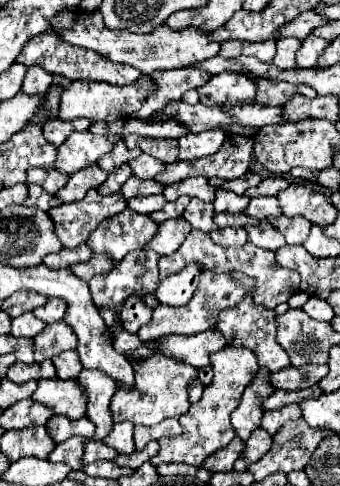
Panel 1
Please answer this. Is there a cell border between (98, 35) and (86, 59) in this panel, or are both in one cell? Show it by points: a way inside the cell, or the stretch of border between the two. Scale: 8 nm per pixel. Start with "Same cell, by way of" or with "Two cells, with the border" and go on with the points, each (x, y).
Two cells, with the border (60, 36), (62, 40), (76, 46), (82, 46), (83, 49), (92, 49), (94, 52), (109, 58), (112, 62), (129, 64), (140, 70), (143, 75)

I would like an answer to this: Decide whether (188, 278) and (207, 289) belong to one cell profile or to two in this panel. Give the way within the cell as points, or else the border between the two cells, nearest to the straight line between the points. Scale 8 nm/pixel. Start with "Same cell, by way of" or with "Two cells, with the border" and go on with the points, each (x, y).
Two cells, with the border (161, 303), (173, 307), (187, 304), (192, 299), (192, 296), (194, 296), (203, 270)

